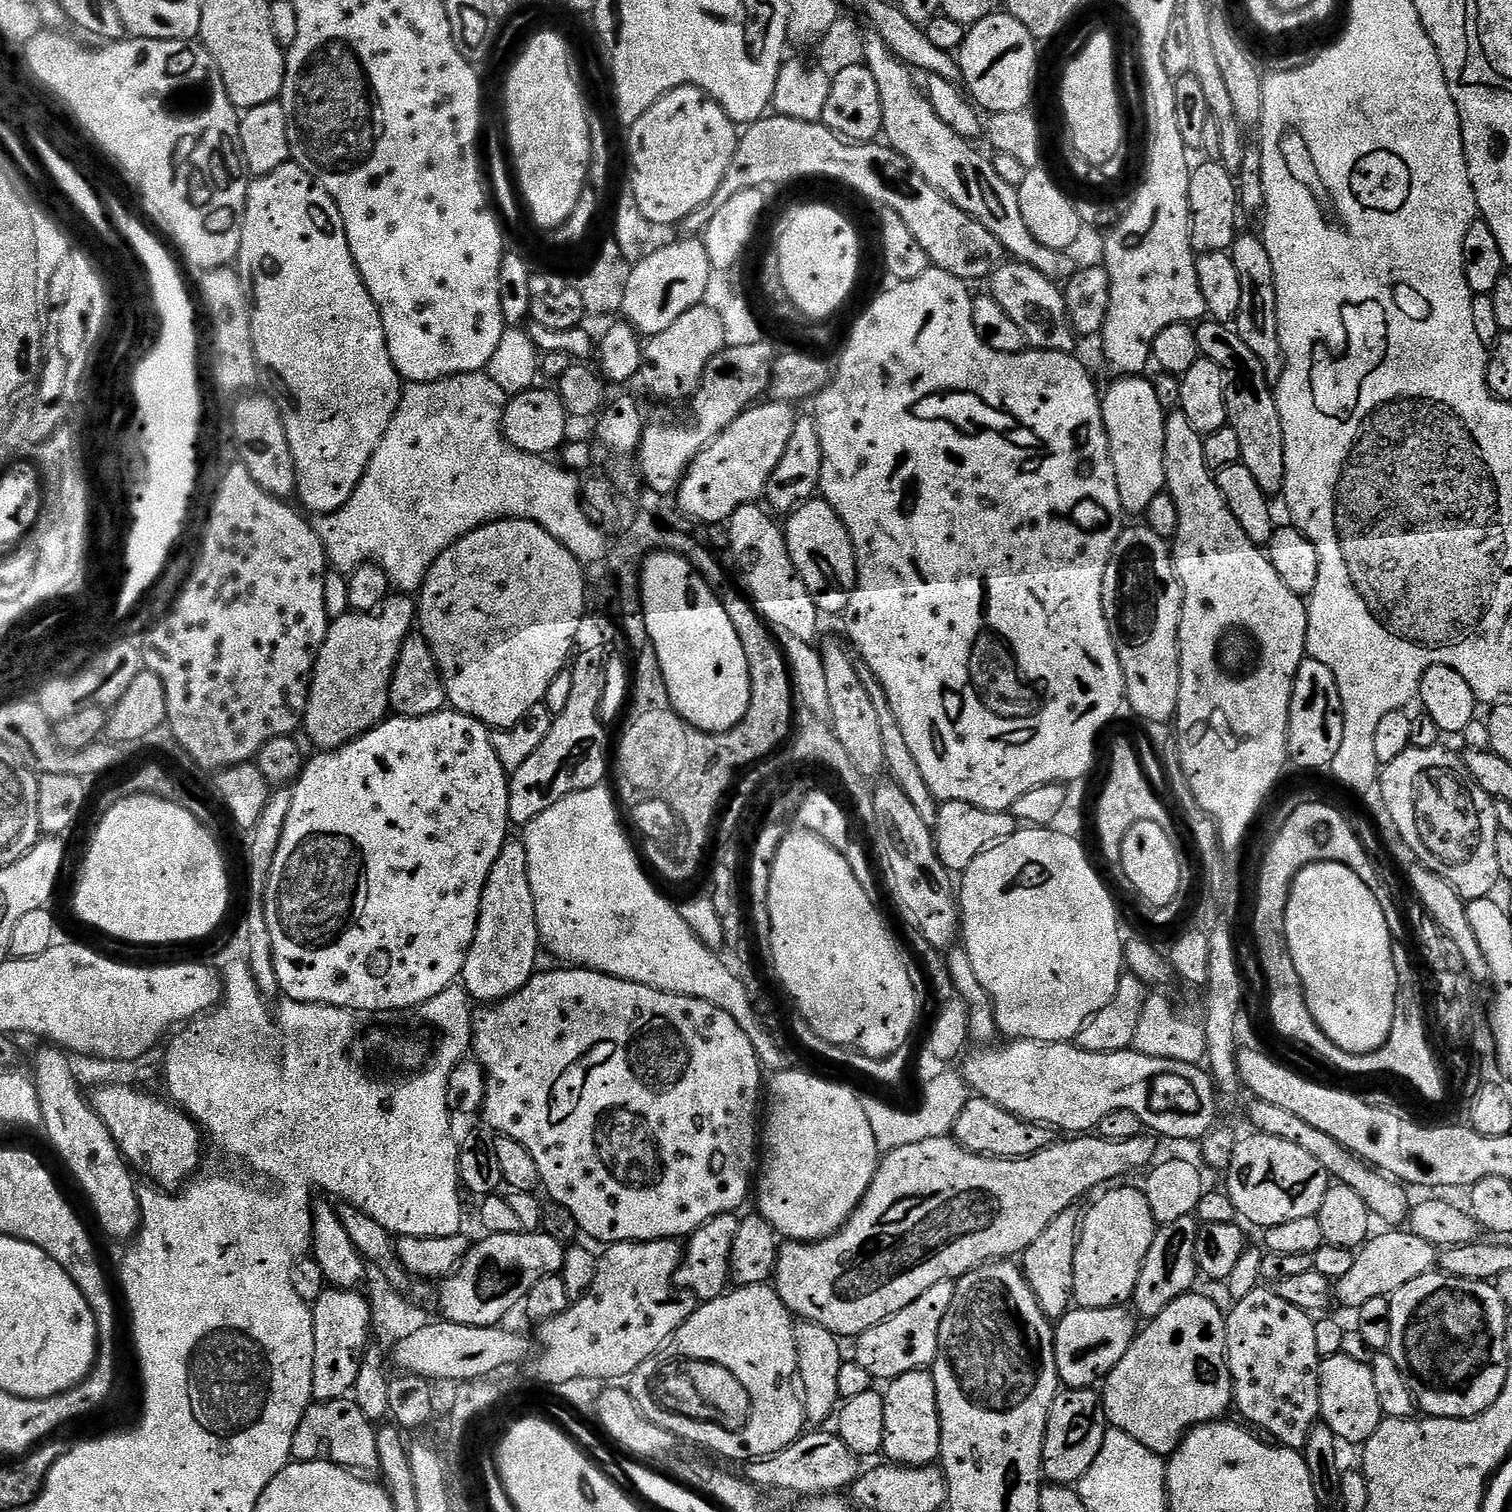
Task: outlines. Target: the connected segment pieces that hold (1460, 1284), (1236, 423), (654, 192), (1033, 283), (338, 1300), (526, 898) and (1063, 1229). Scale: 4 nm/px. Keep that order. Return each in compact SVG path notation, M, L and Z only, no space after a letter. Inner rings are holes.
M1439 1270L1422 1274L1410 1282L1406 1282L1406 1286L1402 1286L1397 1292L1392 1293L1390 1297L1390 1342L1386 1352L1392 1356L1394 1362L1403 1365L1409 1373L1412 1371L1420 1379L1420 1384L1424 1387L1424 1397L1419 1397L1418 1404L1421 1409L1424 1407L1428 1411L1425 1413L1429 1417L1441 1416L1442 1418L1454 1418L1455 1420L1475 1420L1487 1408L1494 1406L1494 1402L1498 1398L1498 1394L1502 1394L1502 1386L1510 1374L1510 1368L1508 1368L1508 1316L1510 1316L1510 1310L1504 1304L1495 1283L1463 1280L1457 1276L1445 1276Z
M1211 318L1195 325L1196 341L1201 353L1207 359L1220 365L1226 373L1226 414L1227 427L1238 434L1240 446L1239 463L1254 474L1258 486L1270 498L1283 493L1286 478L1286 462L1288 461L1288 441L1282 430L1280 405L1277 403L1273 384L1268 381L1268 371L1258 362L1258 354L1238 338L1235 327L1222 324Z
M675 88L627 129L632 159L630 189L653 226L683 222L718 190L736 153L737 125L701 88Z
M1004 262L997 267L990 277L990 294L1018 322L1025 341L1033 349L1045 352L1075 353L1078 337L1072 331L1072 323L1066 314L1066 302L1063 291L1053 281L1047 280L1038 270L1028 264Z
M329 1287L311 1305L314 1322L314 1382L312 1395L317 1401L343 1400L353 1391L358 1380L359 1367L362 1366L364 1352L370 1347L372 1327L372 1307L363 1291L351 1287Z
M512 838L502 846L490 870L490 878L486 878L478 926L466 958L462 985L476 1000L506 1000L521 992L526 982L536 975L536 959L540 952L542 941L534 910L534 894L530 890L526 850L523 839Z
M1073 1206L1062 1210L1042 1234L1022 1254L1022 1271L1028 1284L1034 1290L1042 1310L1049 1318L1059 1318L1069 1311L1073 1303L1072 1287L1074 1286L1074 1254L1080 1241L1082 1219L1079 1207Z

